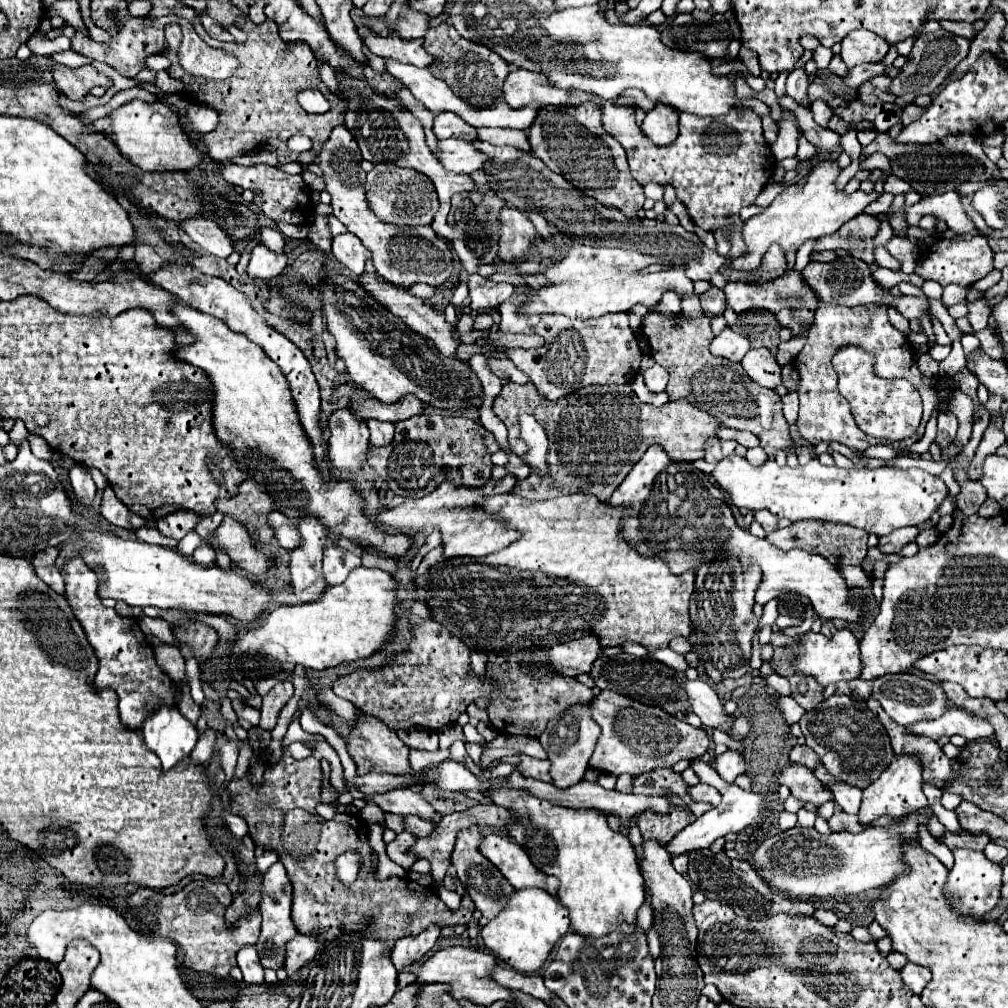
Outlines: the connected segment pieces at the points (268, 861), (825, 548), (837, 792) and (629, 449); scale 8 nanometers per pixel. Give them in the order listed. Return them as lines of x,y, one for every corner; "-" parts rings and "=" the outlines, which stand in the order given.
266,850
262,856
258,856
256,858
256,866
258,866
258,870
260,872
266,872
274,862
278,860
278,854
276,854
276,850
=
798,520
798,522
792,522
788,528
780,528
768,534
766,540
782,550
802,548
806,552
820,554
836,566
846,566
846,564
860,566
868,552
868,536
870,536
868,532
860,532
860,528
852,528
848,524
832,524
822,520
=
824,766
816,768
816,778
822,782
822,784
828,784
834,792
834,800
836,804
844,810
844,812
850,812
850,814
858,814
858,808
860,808
860,790
858,788
852,788
850,784
844,784
832,776
828,776
828,770
=
532,382
504,384
502,402
526,402
526,412
532,414
548,436
548,476
554,484
582,494
594,494
608,500
618,484
626,478
632,466
652,444
660,444
672,460
704,458
704,444
716,438
720,422
704,410
698,410
686,400
668,402
660,408
642,404
630,384
588,386
568,394
556,402
540,396

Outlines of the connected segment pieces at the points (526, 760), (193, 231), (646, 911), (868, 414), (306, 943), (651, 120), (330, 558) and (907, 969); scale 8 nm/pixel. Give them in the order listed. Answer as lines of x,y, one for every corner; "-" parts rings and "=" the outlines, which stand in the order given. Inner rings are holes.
520,754
520,764
518,764
518,770
528,776
528,778
536,778
536,780
542,780
542,782
552,782
550,780
550,760
536,760
536,758
530,758
526,754
=
190,218
180,222
180,228
206,252
218,256
218,258
228,258
234,252
234,240
214,222
206,218
=
646,894
646,898
644,898
644,904
640,906
640,910
638,910
638,924
640,924
640,928
646,932
648,928
650,928
650,924
652,924
652,908
650,908
650,904
648,904
648,894
=
844,346
840,348
834,358
832,366
840,376
838,388
844,398
848,398
856,424
874,438
884,440
904,440
910,438
920,424
922,418
922,400
916,388
908,380
886,380
876,376
874,372
874,356
864,352
860,346
=
298,934
296,938
292,938
288,944
286,944
286,952
288,952
288,958
286,958
286,972
288,976
292,978
302,966
310,964
316,960
316,954
318,954
318,942
314,936
306,936
306,934
=
656,104
644,118
644,134
658,146
672,144
678,138
678,116
670,104
=
328,538
328,544
324,546
322,571
328,584
342,584
348,574
360,566
360,556
356,556
350,550
344,550
336,542
=
906,964
902,968
902,980
904,984
914,992
914,994
922,994
922,990
926,988
926,984
930,982
930,970
918,964

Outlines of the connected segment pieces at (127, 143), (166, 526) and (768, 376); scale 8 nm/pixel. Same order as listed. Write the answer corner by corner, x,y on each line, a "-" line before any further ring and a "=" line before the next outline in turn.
132,100
124,104
122,108
114,110
110,114
112,118
112,140
118,146
118,150
138,168
142,170
154,170
154,172
188,172
196,168
204,154
196,150
192,140
186,136
186,132
180,126
178,114
166,106
164,102
142,102
=
176,512
176,514
168,514
168,516
160,518
156,522
156,528
164,536
182,540
184,534
190,532
190,530
194,530
198,522
200,522
200,514
194,514
194,512
=
754,348
750,350
744,360
742,366
746,370
746,374
760,384
762,388
774,390
776,386
782,384
782,368
776,362
774,354
768,348

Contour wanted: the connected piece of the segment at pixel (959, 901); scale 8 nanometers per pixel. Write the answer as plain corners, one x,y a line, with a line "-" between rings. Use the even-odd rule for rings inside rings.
968,848
954,849
952,854
956,858
956,864
950,870
948,882
946,882
946,892
950,896
950,902
962,914
970,914
974,918
984,918
984,914
988,910
992,910
1000,898
1002,866
988,860
984,852
976,852
976,850
968,850

